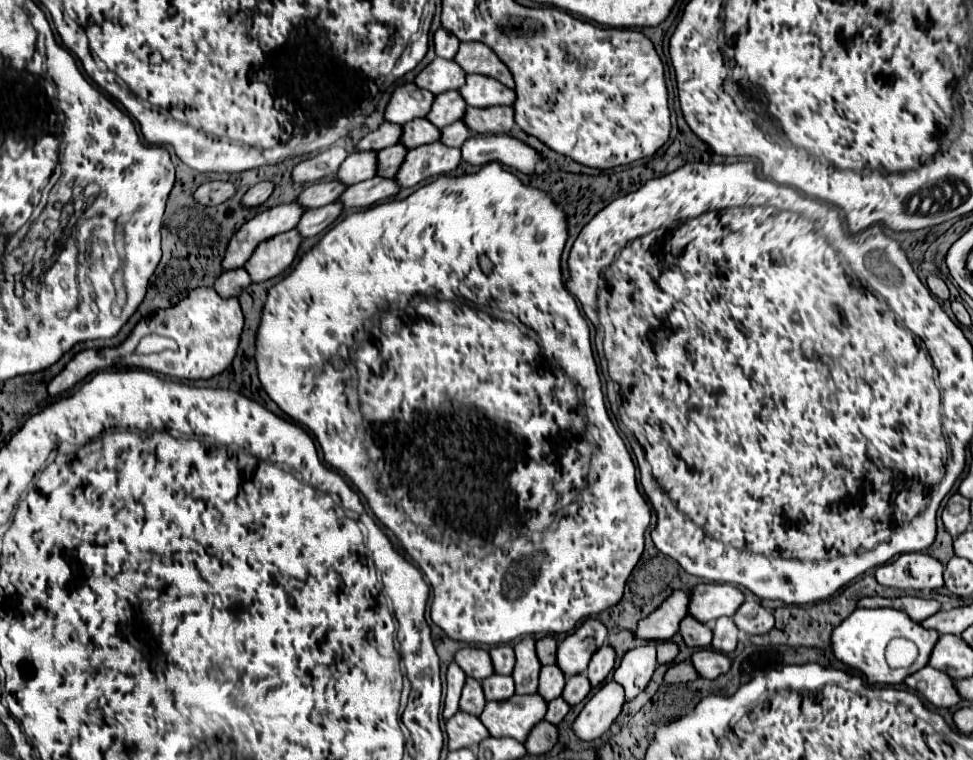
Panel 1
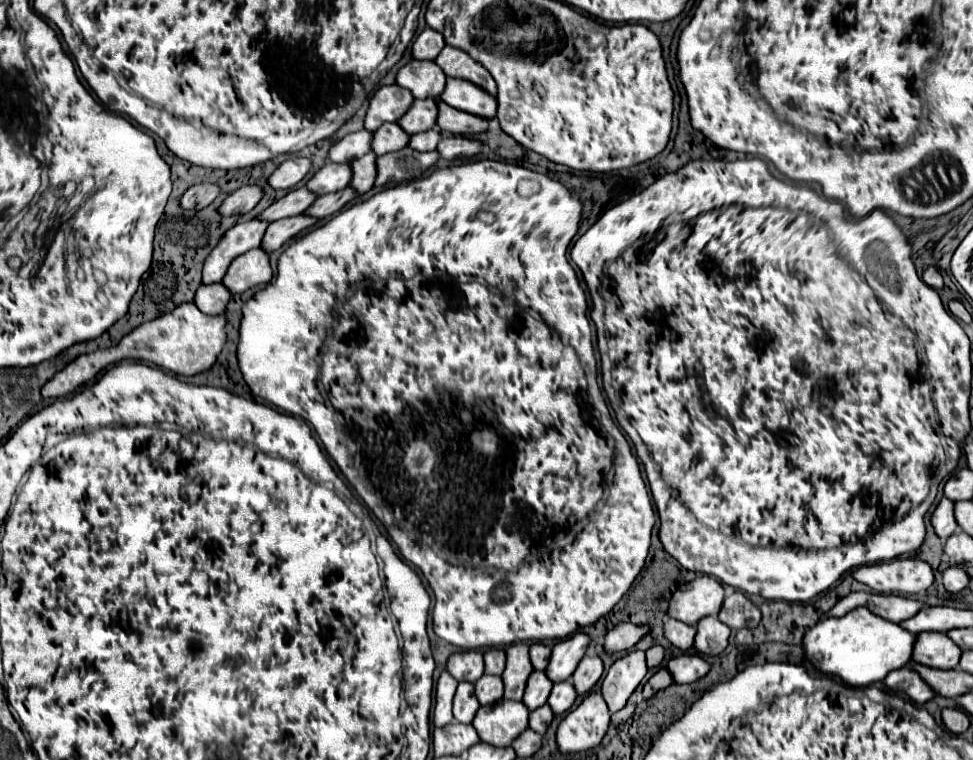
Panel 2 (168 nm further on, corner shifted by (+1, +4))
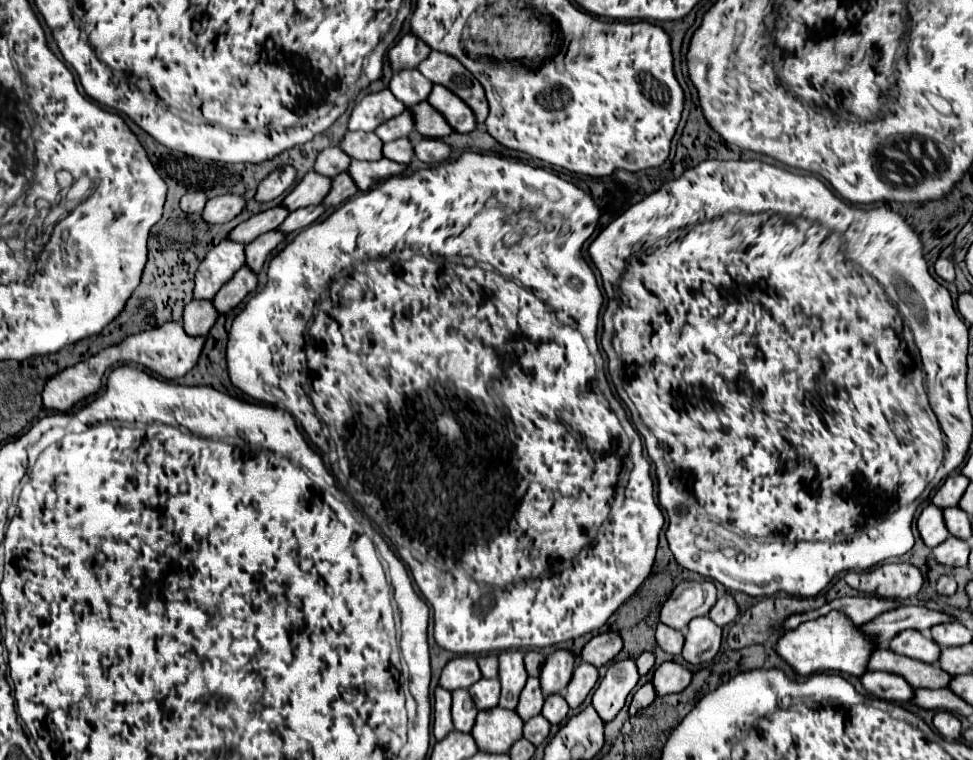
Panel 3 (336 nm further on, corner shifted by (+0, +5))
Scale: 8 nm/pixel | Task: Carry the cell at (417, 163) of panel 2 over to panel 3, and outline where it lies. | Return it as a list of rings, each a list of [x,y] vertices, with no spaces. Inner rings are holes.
[[[381,158],[377,162],[361,162],[361,160],[353,160],[347,168],[347,174],[353,178],[355,186],[361,192],[367,192],[371,186],[375,186],[377,182],[391,178],[391,176],[399,176],[403,174],[407,166],[401,166],[397,162],[391,162],[387,158]]]

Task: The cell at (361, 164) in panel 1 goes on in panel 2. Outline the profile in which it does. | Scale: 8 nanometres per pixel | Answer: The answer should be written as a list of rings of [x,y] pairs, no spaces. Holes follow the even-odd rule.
[[[326,163],[308,183],[306,187],[316,195],[332,193],[342,187],[348,187],[352,181],[350,163]]]

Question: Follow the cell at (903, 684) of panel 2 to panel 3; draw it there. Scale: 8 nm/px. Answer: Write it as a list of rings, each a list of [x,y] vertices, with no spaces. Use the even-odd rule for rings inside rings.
[[[869,672],[861,676],[863,688],[887,702],[907,702],[913,696],[913,688],[897,674],[885,674],[885,672]]]

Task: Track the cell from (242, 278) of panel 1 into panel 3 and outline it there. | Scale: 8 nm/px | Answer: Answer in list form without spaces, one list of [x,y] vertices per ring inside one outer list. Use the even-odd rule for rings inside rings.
[[[193,300],[185,306],[183,312],[183,330],[191,336],[207,336],[211,326],[217,320],[217,310],[211,300]]]

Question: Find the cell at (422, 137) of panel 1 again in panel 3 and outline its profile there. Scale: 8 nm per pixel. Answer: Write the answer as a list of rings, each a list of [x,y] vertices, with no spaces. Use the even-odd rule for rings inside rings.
[[[347,132],[339,148],[355,160],[381,160],[381,140],[373,132]]]

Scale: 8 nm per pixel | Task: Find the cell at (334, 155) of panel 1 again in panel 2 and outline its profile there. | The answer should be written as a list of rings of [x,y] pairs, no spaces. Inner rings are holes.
[[[294,157],[294,159],[286,159],[284,163],[278,165],[278,169],[270,175],[268,183],[272,185],[272,189],[290,189],[296,183],[300,183],[306,173],[312,169],[312,161],[308,157]]]

